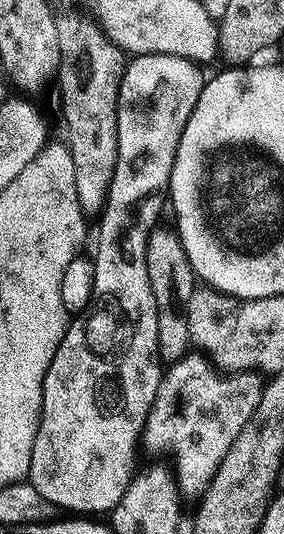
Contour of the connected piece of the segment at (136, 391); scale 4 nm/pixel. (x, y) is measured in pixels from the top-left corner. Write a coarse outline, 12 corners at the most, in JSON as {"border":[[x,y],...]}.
{"border":[[127,60],[94,293],[46,369],[28,479],[111,512],[162,364],[146,241],[206,82]]}

